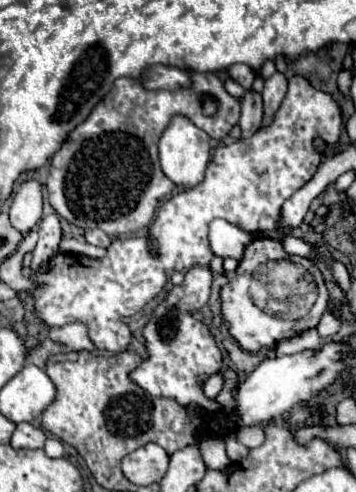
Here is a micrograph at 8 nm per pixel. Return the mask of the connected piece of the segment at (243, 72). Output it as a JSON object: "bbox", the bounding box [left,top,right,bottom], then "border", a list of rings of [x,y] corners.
{"bbox":[227,64,254,90],"border":[[[234,64],[227,69],[228,75],[237,81],[245,90],[252,87],[254,82],[254,73],[250,67],[245,64]]]}

